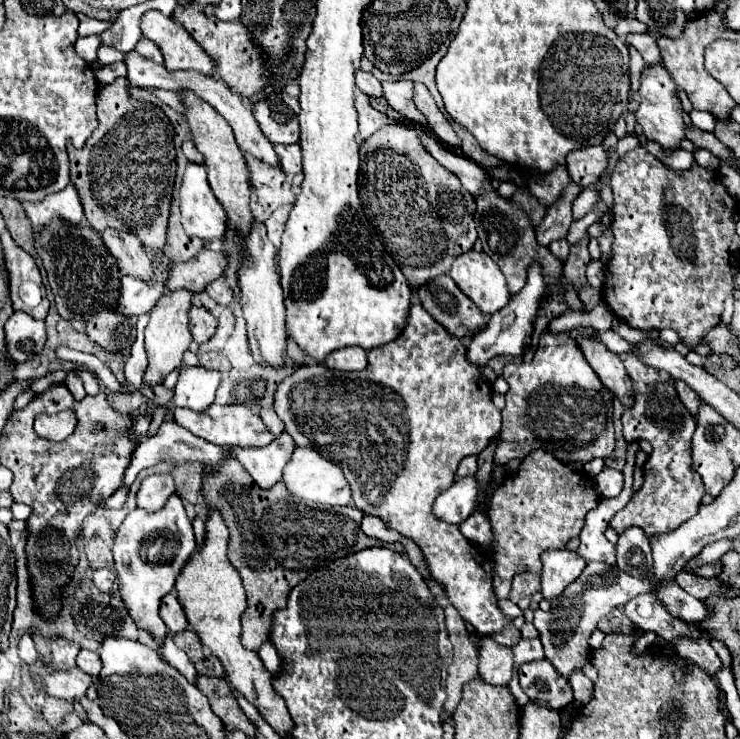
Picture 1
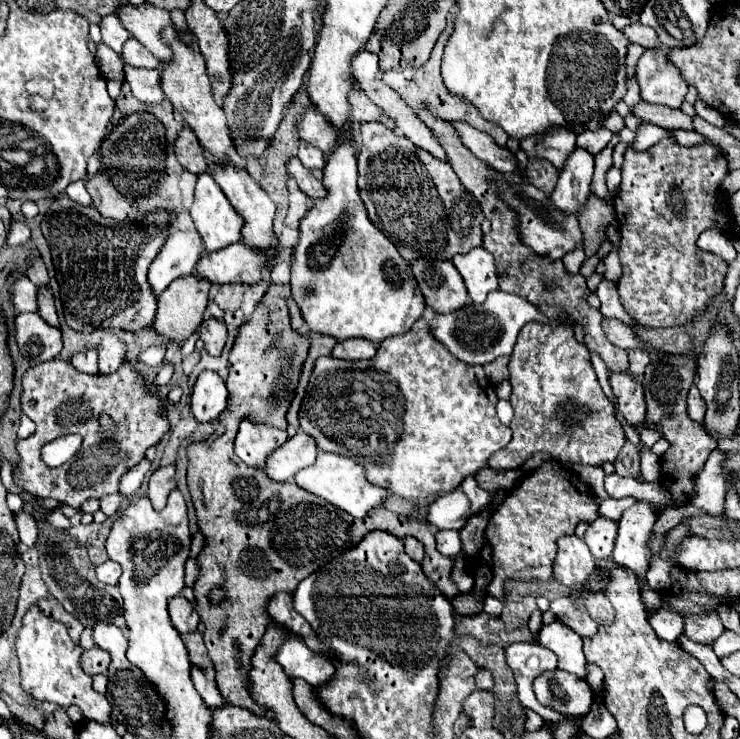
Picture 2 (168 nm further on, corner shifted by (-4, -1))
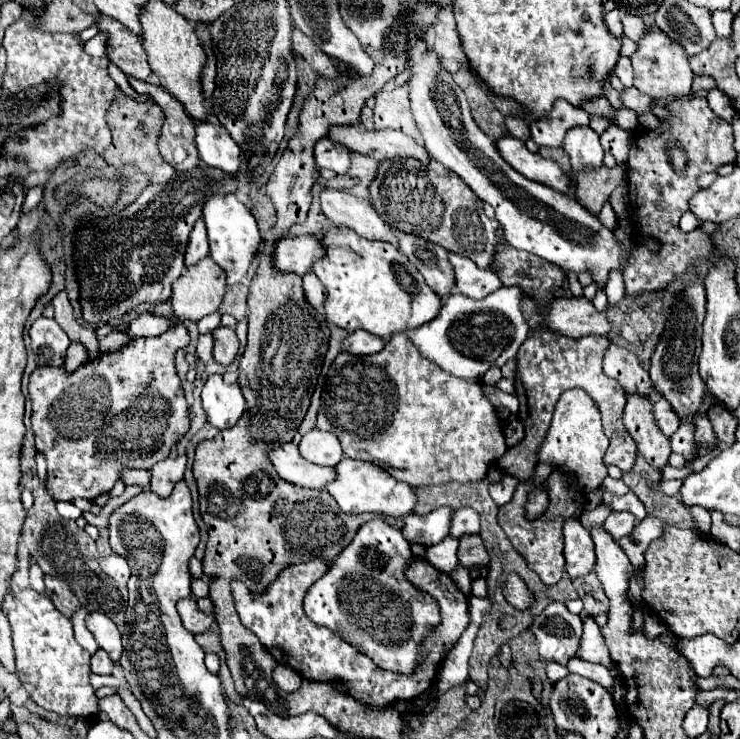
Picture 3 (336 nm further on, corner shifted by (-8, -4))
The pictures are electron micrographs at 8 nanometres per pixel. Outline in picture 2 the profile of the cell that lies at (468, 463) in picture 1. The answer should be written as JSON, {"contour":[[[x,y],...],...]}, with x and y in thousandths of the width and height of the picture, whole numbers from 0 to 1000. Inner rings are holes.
{"contour":[[[639,644],[628,647],[628,652],[623,655],[623,660],[626,660],[626,666],[631,668],[631,674],[634,674],[634,679],[636,679],[636,696],[647,696],[647,693],[664,679],[664,666],[650,663],[650,660],[645,658],[645,652],[642,652]]]}

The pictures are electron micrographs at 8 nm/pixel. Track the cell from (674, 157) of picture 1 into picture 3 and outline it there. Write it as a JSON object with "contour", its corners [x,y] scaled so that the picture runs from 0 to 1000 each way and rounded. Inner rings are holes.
{"contour":[[[826,169],[815,183],[812,183],[812,196],[818,204],[823,204],[836,223],[845,223],[847,215],[847,191],[850,191],[853,180],[847,180],[845,175]]]}

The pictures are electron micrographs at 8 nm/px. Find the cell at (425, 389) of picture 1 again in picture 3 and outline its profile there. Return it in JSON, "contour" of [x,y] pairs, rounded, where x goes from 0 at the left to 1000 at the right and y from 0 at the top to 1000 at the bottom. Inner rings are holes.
{"contour":[[[545,451],[531,453],[528,461],[507,480],[482,483],[461,475],[453,483],[434,535],[428,581],[455,589],[466,618],[509,627],[536,651],[553,654],[558,662],[601,656],[609,651],[650,651],[655,648],[664,627],[677,621],[685,610],[677,570],[669,551],[655,540],[650,516],[631,516],[601,505],[585,488],[574,486]]]}

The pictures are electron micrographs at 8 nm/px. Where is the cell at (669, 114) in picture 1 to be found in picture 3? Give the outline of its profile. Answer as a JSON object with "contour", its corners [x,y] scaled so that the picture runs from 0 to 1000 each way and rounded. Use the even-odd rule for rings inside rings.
{"contour":[[[885,34],[877,37],[877,45],[861,58],[864,66],[853,74],[855,96],[858,96],[858,118],[866,126],[880,129],[882,134],[918,134],[934,126],[936,96],[931,91],[928,74],[920,61],[909,58],[899,45],[893,45]]]}

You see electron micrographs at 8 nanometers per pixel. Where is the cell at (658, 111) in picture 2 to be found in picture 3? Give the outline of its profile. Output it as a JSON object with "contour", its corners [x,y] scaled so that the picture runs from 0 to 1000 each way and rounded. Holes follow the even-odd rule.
{"contour":[[[858,118],[845,120],[845,126],[839,129],[839,134],[842,134],[842,142],[845,142],[847,147],[858,150],[861,156],[866,156],[866,153],[880,153],[882,134],[880,134],[877,129],[872,129],[872,126],[861,123]]]}

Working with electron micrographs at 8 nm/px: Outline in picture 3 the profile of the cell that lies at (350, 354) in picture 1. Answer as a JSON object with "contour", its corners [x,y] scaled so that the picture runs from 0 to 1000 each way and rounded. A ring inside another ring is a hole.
{"contour":[[[477,448],[469,453],[469,459],[464,461],[464,475],[477,478],[477,480],[504,480],[509,475],[515,475],[520,467],[518,459],[512,459],[509,453],[499,453],[496,448]]]}

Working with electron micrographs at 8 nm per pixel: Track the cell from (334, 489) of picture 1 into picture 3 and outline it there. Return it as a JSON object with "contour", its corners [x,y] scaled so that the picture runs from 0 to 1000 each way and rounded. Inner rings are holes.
{"contour":[[[461,621],[461,627],[453,629],[453,648],[439,656],[439,664],[450,670],[458,689],[469,697],[485,697],[485,694],[512,694],[512,697],[550,697],[561,686],[561,667],[550,654],[542,654],[531,648],[520,635],[496,627],[496,624],[480,624],[480,621]]]}

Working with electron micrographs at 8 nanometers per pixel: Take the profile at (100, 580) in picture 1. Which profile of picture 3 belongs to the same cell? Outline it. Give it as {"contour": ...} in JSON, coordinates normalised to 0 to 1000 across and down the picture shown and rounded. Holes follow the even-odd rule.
{"contour":[[[150,748],[147,754],[136,756],[134,762],[136,762],[139,775],[145,775],[153,786],[158,786],[158,792],[169,792],[169,789],[172,789],[172,783],[174,783],[174,778],[177,778],[177,770],[174,770],[172,759],[169,759],[164,751]]]}

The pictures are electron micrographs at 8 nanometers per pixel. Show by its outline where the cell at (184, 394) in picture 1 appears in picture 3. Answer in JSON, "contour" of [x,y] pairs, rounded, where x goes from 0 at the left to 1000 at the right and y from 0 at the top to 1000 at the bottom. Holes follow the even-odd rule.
{"contour":[[[282,507],[280,518],[274,521],[272,540],[280,570],[293,581],[315,578],[331,556],[331,537],[326,524],[320,518],[304,518],[299,507]]]}

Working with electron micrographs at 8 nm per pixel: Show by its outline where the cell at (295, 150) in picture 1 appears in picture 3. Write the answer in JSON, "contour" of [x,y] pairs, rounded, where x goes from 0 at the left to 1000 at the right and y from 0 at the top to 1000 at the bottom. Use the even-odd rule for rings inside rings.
{"contour":[[[434,188],[426,196],[426,221],[431,229],[466,234],[472,229],[472,204],[461,196],[450,196],[445,188]]]}

